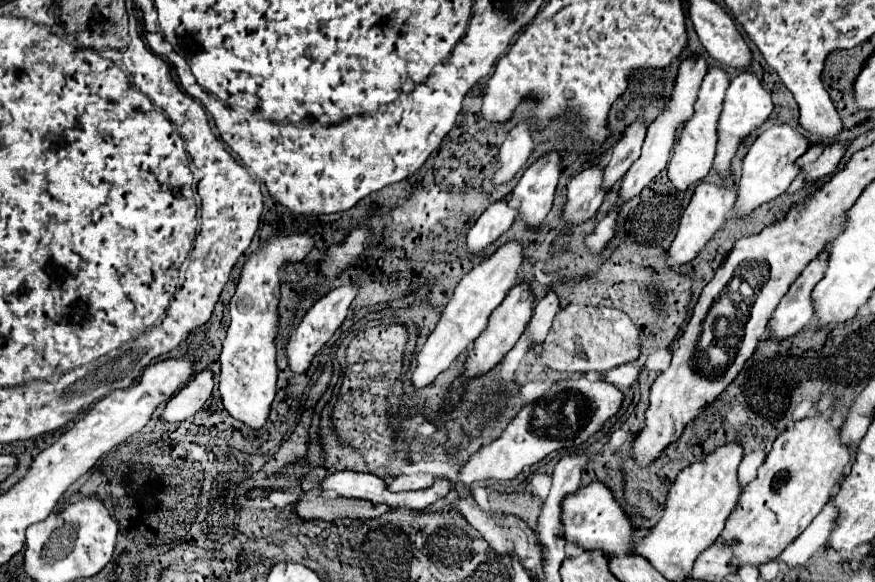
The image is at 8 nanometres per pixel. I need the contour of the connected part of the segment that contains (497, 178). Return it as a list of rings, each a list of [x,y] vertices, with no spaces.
[[[519,124],[503,142],[499,158],[501,158],[501,168],[495,172],[491,184],[493,188],[499,188],[501,184],[507,184],[519,170],[521,166],[527,162],[529,154],[533,148],[533,140],[531,140],[531,132],[527,124]]]

